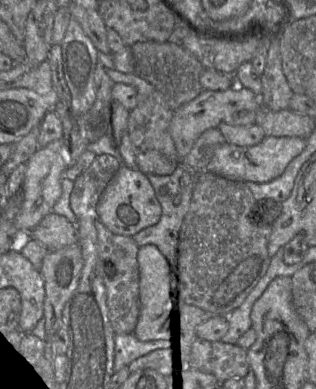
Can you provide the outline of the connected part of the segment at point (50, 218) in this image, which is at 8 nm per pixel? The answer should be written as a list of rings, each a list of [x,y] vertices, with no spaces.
[[[50,212],[29,232],[29,237],[41,243],[46,250],[76,244],[76,225],[69,224],[62,216]]]

